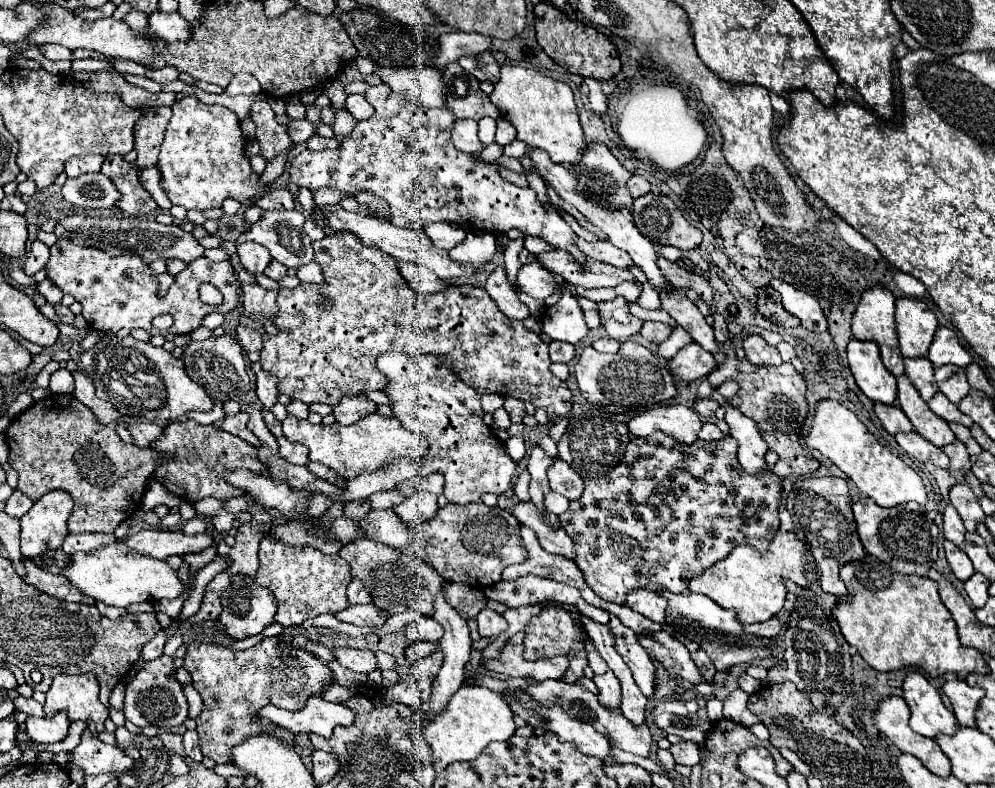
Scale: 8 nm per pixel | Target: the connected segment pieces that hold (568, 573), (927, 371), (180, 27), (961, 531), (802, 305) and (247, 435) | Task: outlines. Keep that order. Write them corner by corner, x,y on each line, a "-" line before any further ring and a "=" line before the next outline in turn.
522,526
520,532
522,532
524,546
528,550
528,560
518,566
506,568
504,580
516,580
518,576
524,576
524,574
538,574
538,576
544,576
544,578
550,578
556,582
576,586
580,590
580,594
592,592
586,586
582,572
578,570
578,566
572,560
566,560
564,556
546,554
546,550
542,550
542,546
538,544
538,538
534,536
534,532
528,526
=
920,356
920,358
906,358
904,366
906,366
906,376
918,388
922,400
928,402
938,392
936,380
934,380
934,366
924,356
=
154,12
148,16
148,28
166,42
186,42
192,38
190,24
180,14
=
948,504
944,510
944,538
954,542
960,548
964,544
964,534
966,534
966,528
964,528
956,508
952,504
=
778,278
772,280
772,286
780,292
782,306
786,308
786,312
796,316
806,330
810,330
810,332
826,332
828,330
826,316
824,316
820,304
816,302
816,298
812,298
804,290
798,290
=
240,412
240,414
236,414
236,416
228,416
228,418
224,418
224,420
220,420
220,422
216,422
216,426
220,428
220,430
226,430
226,432
230,432
230,434
234,434
234,436
238,436
238,438
242,438
242,440
246,440
250,446
260,446
260,440
246,428
246,416
244,416
244,412

